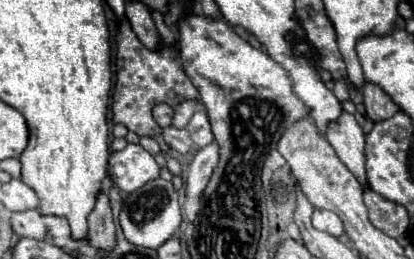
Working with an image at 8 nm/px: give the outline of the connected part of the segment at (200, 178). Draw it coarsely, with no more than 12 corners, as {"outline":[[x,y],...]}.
{"outline":[[219,144],[201,148],[187,172],[187,196],[201,196]]}

